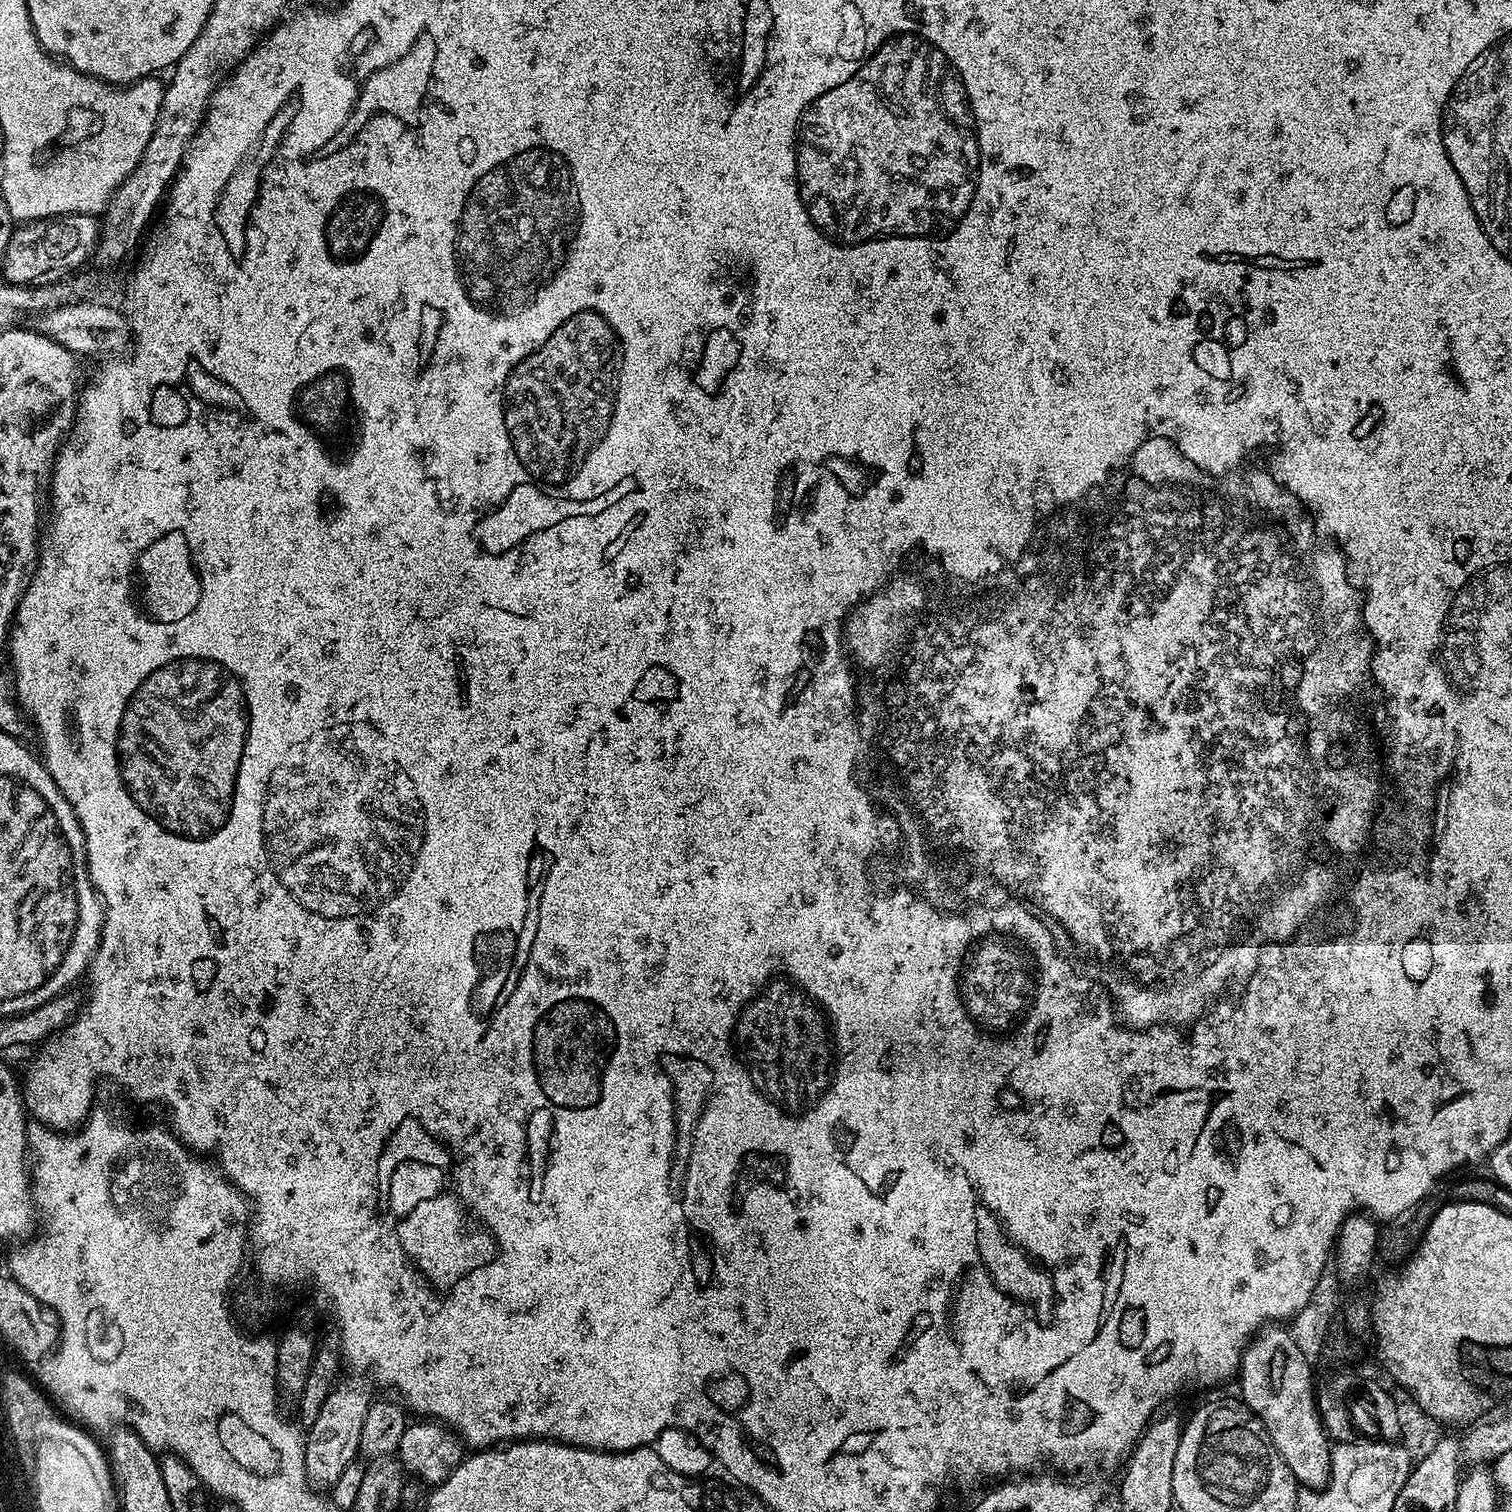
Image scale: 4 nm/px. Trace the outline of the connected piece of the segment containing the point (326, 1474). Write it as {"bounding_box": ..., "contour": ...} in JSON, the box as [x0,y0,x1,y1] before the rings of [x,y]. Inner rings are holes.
{"bounding_box":[304,1380,370,1490],"contour":[[[344,1380],[332,1389],[332,1393],[322,1402],[314,1426],[307,1429],[304,1441],[304,1465],[308,1483],[320,1490],[328,1490],[342,1475],[342,1470],[357,1459],[360,1451],[362,1421],[366,1419],[366,1410],[370,1403],[368,1388],[360,1380]]]}

